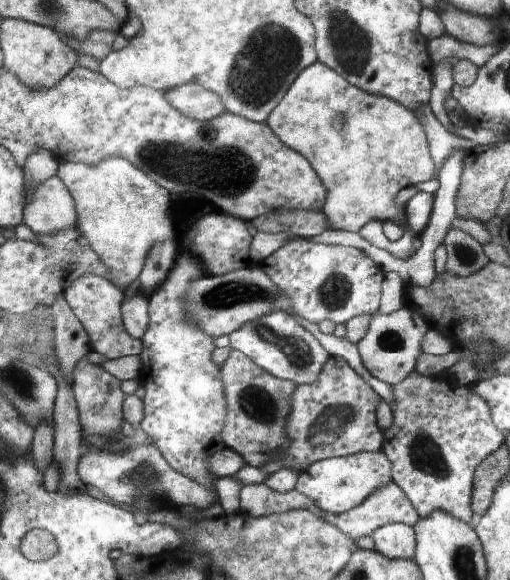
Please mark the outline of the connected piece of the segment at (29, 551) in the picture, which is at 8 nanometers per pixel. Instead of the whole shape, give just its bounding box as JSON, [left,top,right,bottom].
[19,528,59,561]

